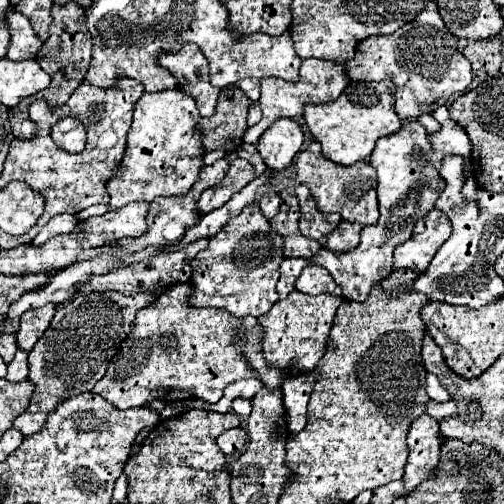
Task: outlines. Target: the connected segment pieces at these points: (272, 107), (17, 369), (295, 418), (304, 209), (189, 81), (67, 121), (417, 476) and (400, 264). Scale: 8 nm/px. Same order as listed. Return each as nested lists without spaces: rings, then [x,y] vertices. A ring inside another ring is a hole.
[[[319,58],[303,60],[301,72],[299,72],[299,82],[295,82],[295,84],[293,82],[285,82],[283,78],[263,78],[261,80],[261,98],[259,98],[259,104],[261,104],[261,110],[263,110],[263,118],[255,126],[245,130],[243,142],[255,144],[261,138],[261,134],[277,118],[299,116],[301,108],[307,106],[307,104],[327,104],[327,102],[335,100],[343,92],[343,88],[347,84],[349,84],[349,78],[345,76],[341,64],[333,64],[331,60],[319,60]]]
[[[17,350],[15,358],[11,364],[7,364],[7,380],[11,382],[23,382],[29,376],[29,364],[27,364],[27,354],[25,350]]]
[[[315,368],[309,374],[287,378],[281,386],[285,396],[285,420],[291,434],[299,434],[307,424],[307,402],[317,382],[317,376],[319,376],[319,370]]]
[[[297,186],[297,200],[301,206],[301,218],[299,218],[299,230],[303,236],[313,238],[313,240],[323,240],[329,232],[337,228],[341,222],[339,214],[325,214],[317,208],[315,198],[311,196],[307,186]]]
[[[185,44],[179,52],[163,54],[159,62],[171,74],[175,74],[181,88],[187,88],[187,94],[195,98],[199,114],[211,116],[221,90],[211,86],[209,64],[207,64],[207,58],[201,54],[201,50],[195,44]]]
[[[67,116],[51,128],[51,138],[65,152],[81,152],[87,140],[87,128],[79,118]]]
[[[427,414],[417,418],[407,434],[407,446],[409,446],[409,460],[403,476],[405,482],[403,496],[433,474],[439,462],[439,446],[441,446],[439,424]]]
[[[433,208],[425,216],[425,232],[413,234],[407,242],[399,244],[395,250],[395,262],[393,270],[413,270],[413,272],[423,272],[427,270],[435,250],[449,238],[451,234],[451,220],[441,214],[441,210]]]

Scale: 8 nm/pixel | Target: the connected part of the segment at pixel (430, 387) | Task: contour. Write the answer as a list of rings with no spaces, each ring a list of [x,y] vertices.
[[[427,374],[427,394],[435,402],[447,402],[447,400],[451,400],[451,394],[447,392],[447,388],[443,388],[439,384],[439,380],[435,378],[435,374]]]

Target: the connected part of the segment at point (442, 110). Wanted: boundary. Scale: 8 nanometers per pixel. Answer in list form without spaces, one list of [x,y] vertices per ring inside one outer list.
[[[439,106],[433,112],[435,120],[441,124],[441,130],[433,136],[429,136],[431,144],[433,144],[433,152],[429,154],[429,162],[439,170],[443,156],[447,154],[459,154],[463,158],[471,156],[471,142],[467,138],[467,132],[451,120],[449,116],[449,108],[447,106]]]

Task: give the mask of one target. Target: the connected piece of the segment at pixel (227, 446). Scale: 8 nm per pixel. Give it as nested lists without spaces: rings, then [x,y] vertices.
[[[231,428],[217,436],[217,444],[223,454],[237,454],[243,450],[247,440],[247,432],[243,428]]]

